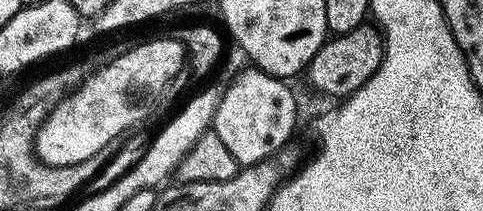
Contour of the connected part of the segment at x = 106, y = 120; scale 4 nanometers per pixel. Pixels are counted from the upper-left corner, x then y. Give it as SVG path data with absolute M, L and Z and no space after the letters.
M179 39L172 41L148 41L145 45L132 47L116 62L110 63L100 72L94 74L77 89L72 96L64 98L53 108L52 114L39 126L34 138L34 153L43 164L58 167L74 167L78 163L86 163L86 159L94 159L98 151L107 149L110 143L120 141L127 129L132 129L148 113L148 104L186 69L186 46Z

